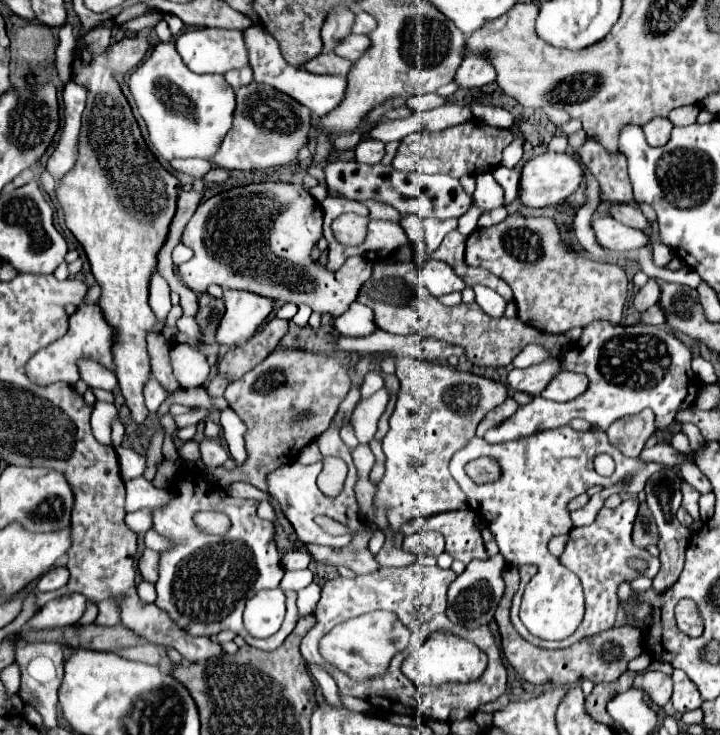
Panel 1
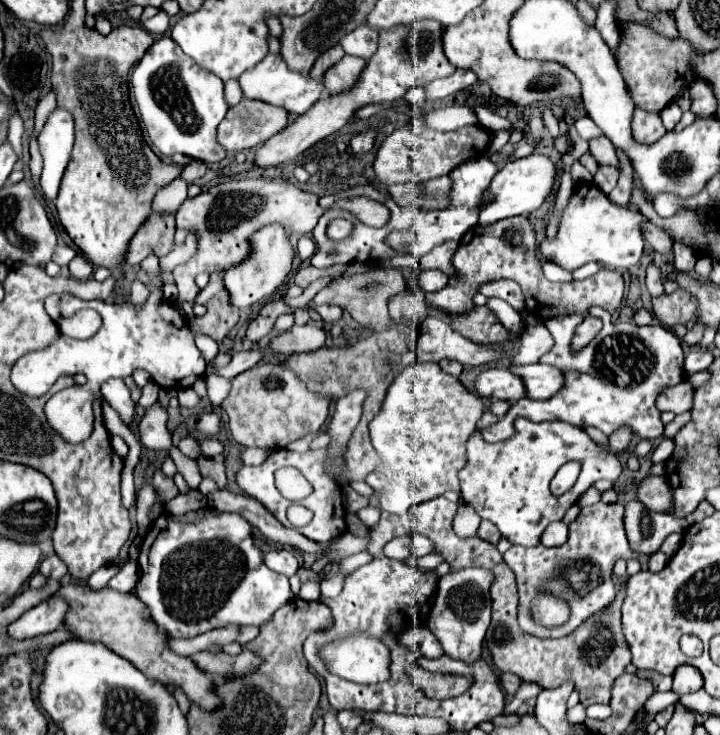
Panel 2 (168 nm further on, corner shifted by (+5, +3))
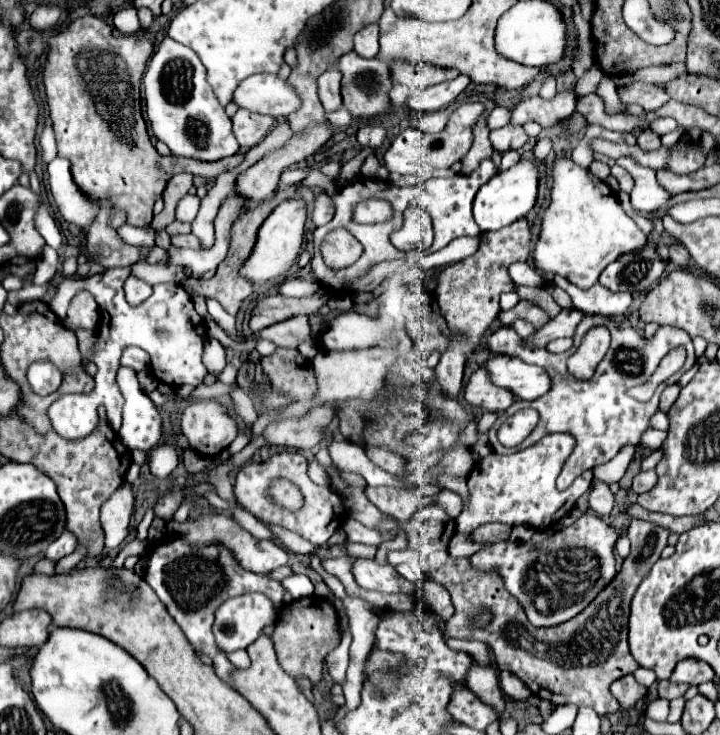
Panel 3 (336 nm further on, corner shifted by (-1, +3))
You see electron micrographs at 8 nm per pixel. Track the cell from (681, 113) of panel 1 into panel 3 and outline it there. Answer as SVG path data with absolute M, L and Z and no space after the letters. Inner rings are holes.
M662 117L662 119L654 119L654 121L650 123L650 129L662 137L662 135L674 131L676 125L678 125L676 119L672 119L672 117Z

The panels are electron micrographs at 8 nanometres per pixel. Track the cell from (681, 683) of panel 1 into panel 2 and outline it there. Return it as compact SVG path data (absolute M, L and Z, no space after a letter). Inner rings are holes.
M680 665L680 669L674 671L674 687L672 691L678 693L680 697L686 693L694 693L698 689L704 687L704 679L702 673L692 667L692 665Z

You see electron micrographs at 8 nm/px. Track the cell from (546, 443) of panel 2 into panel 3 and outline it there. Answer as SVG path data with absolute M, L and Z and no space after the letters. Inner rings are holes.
M550 433L542 437L538 443L512 453L512 455L498 455L490 453L480 459L470 477L470 505L466 505L456 519L456 531L470 533L482 523L500 521L506 525L526 525L534 529L546 529L556 525L566 513L574 509L576 499L590 487L594 473L592 469L584 471L566 491L558 491L554 481L566 463L566 457L574 451L574 437L570 433Z

